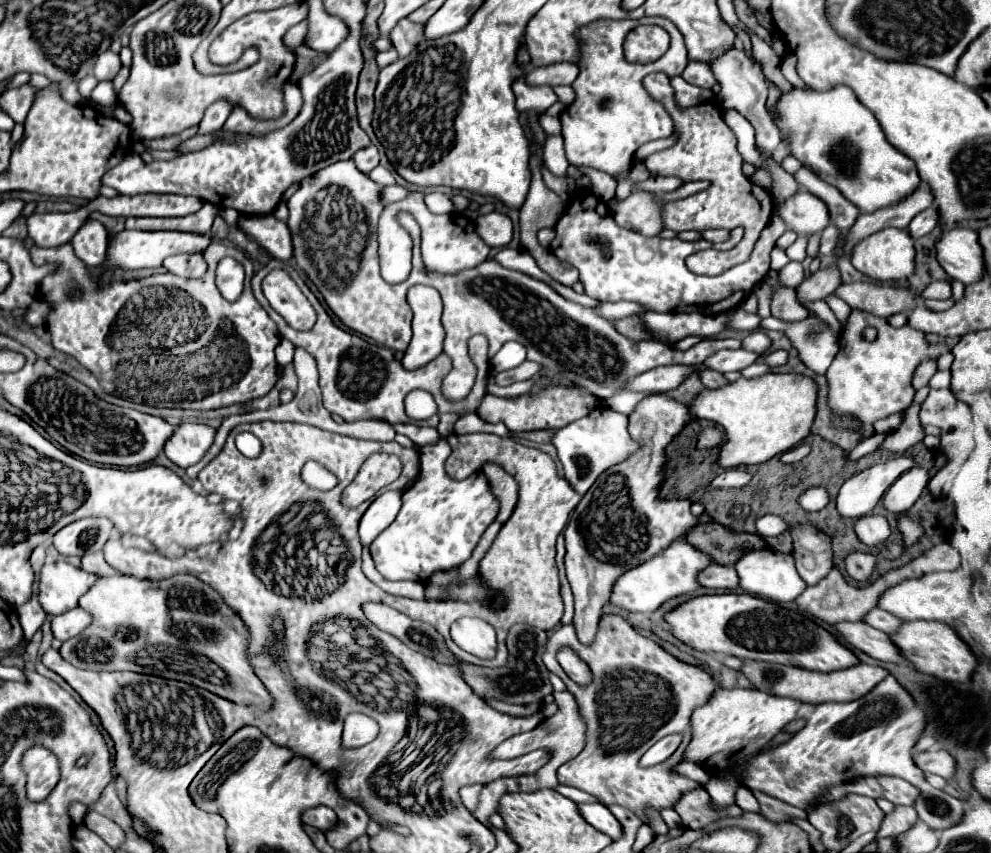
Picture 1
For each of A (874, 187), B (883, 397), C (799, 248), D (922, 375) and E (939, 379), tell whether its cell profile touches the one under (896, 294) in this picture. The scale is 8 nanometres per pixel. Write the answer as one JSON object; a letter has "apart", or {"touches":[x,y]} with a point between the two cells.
{"A":"apart","B":{"touches":[870,313]},"C":"apart","D":"apart","E":"apart"}

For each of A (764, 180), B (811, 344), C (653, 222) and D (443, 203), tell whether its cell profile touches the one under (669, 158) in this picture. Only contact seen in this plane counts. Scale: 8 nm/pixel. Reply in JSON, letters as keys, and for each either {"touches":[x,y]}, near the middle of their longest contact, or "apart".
{"A":{"touches":[758,185]},"B":"apart","C":{"touches":[661,217]},"D":"apart"}

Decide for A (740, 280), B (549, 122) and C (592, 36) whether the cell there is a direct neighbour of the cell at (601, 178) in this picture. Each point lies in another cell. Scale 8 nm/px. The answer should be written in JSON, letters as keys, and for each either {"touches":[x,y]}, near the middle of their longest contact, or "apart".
{"A":{"touches":[599,198]},"B":"apart","C":{"touches":[599,170]}}

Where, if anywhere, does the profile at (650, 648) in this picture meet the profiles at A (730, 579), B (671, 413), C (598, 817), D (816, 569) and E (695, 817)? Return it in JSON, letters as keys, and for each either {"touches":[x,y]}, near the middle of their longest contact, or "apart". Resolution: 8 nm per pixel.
{"A":"apart","B":{"touches":[581,641]},"C":{"touches":[603,804]},"D":"apart","E":{"touches":[688,792]}}

